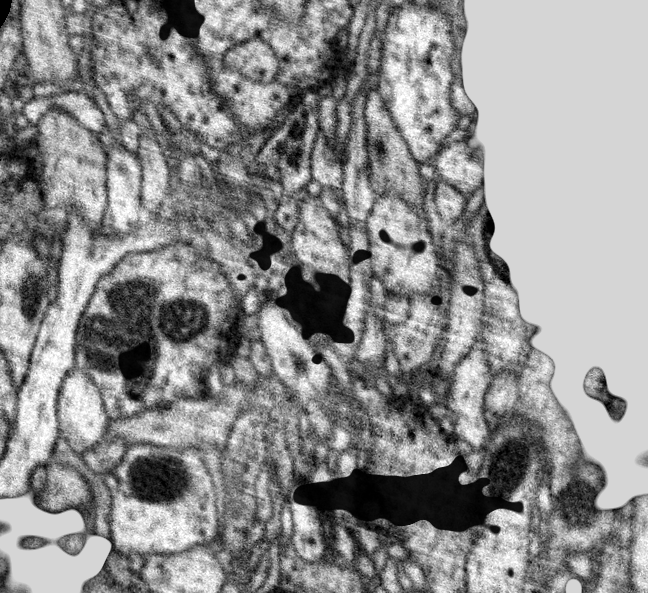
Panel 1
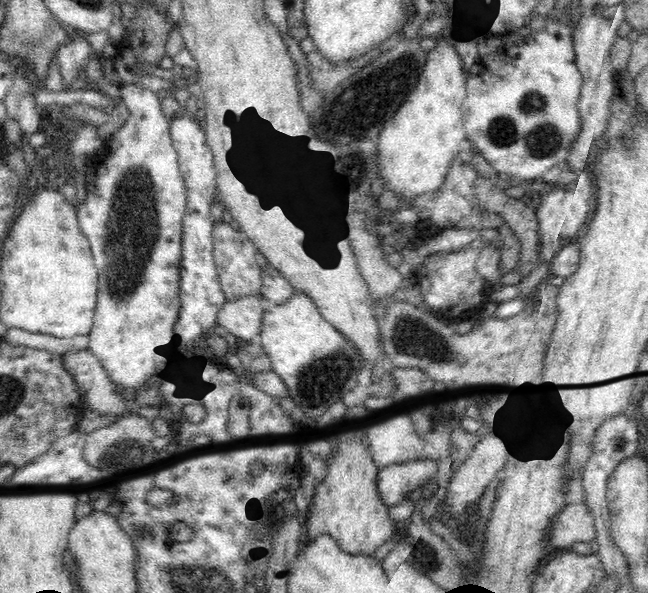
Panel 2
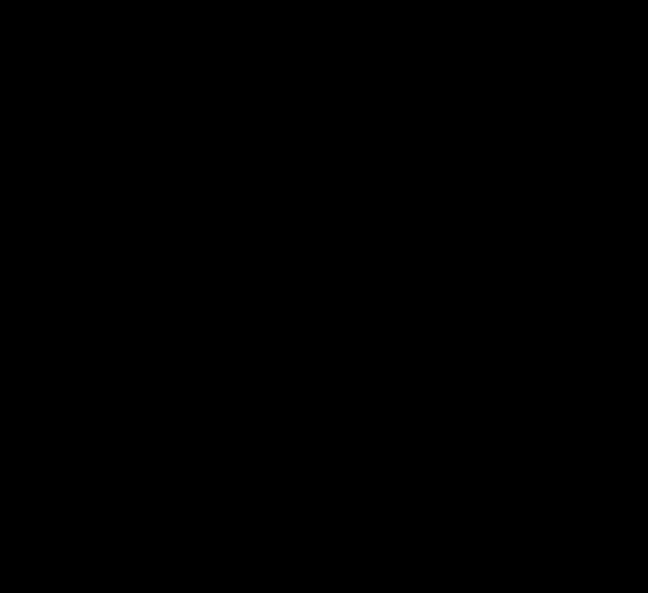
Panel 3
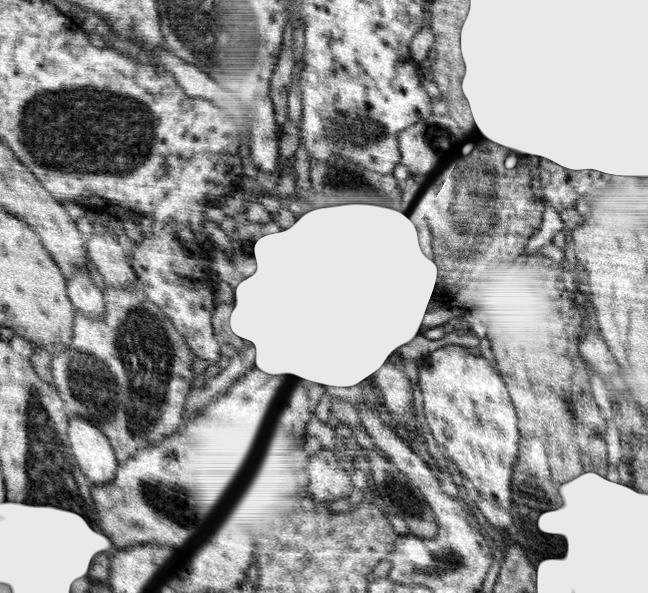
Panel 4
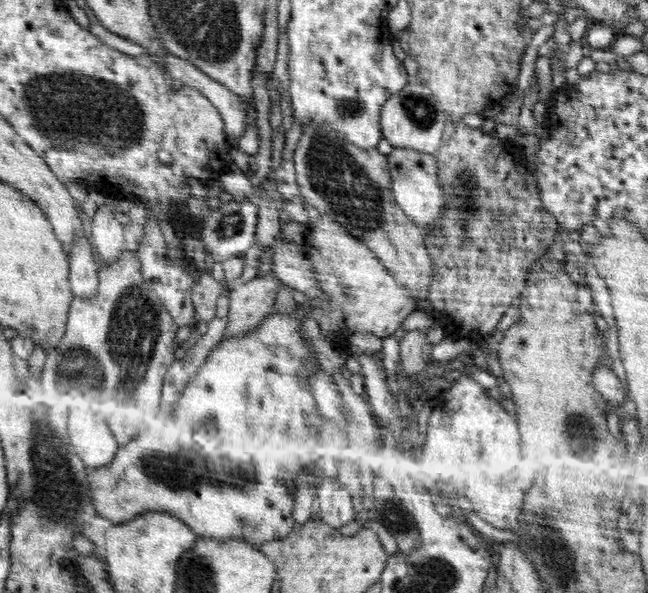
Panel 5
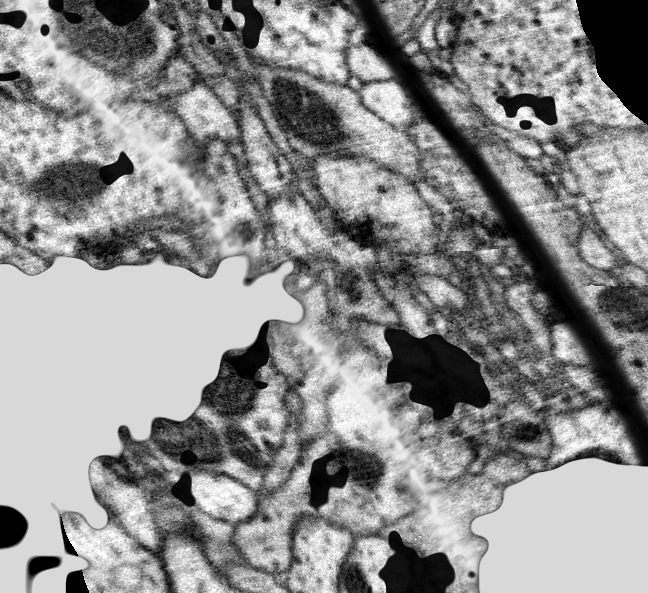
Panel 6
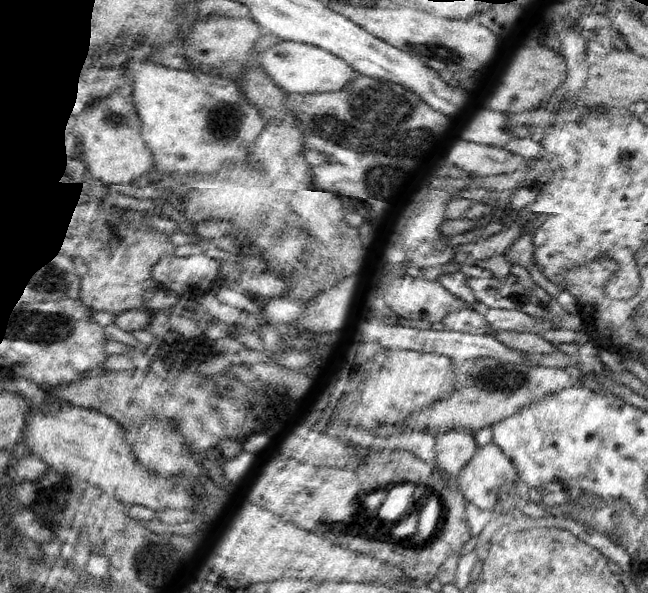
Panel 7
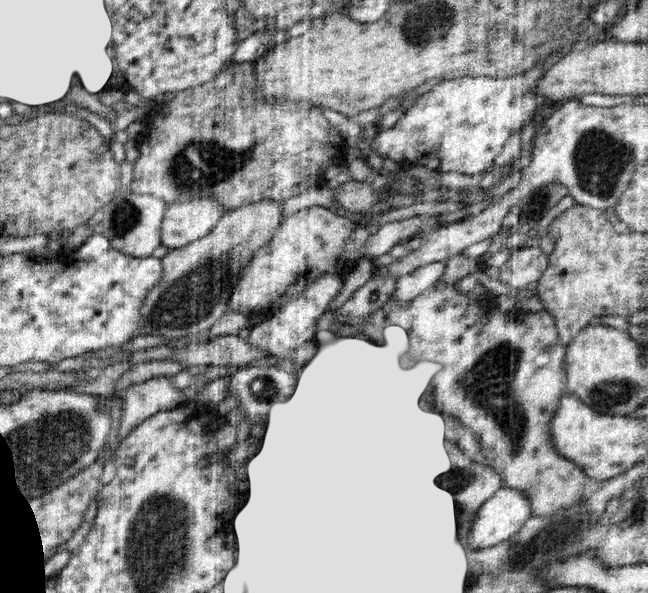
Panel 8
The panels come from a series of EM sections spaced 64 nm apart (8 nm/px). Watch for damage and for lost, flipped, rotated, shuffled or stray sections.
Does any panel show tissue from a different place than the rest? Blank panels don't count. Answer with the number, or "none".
2

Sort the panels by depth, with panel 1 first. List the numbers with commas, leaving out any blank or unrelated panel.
1, 7, 6, 8, 5, 4

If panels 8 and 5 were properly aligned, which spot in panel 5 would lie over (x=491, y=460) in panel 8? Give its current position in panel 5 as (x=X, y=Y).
(x=147, y=437)

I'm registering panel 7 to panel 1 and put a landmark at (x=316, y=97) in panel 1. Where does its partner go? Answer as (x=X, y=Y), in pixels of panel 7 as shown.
(x=574, y=329)

